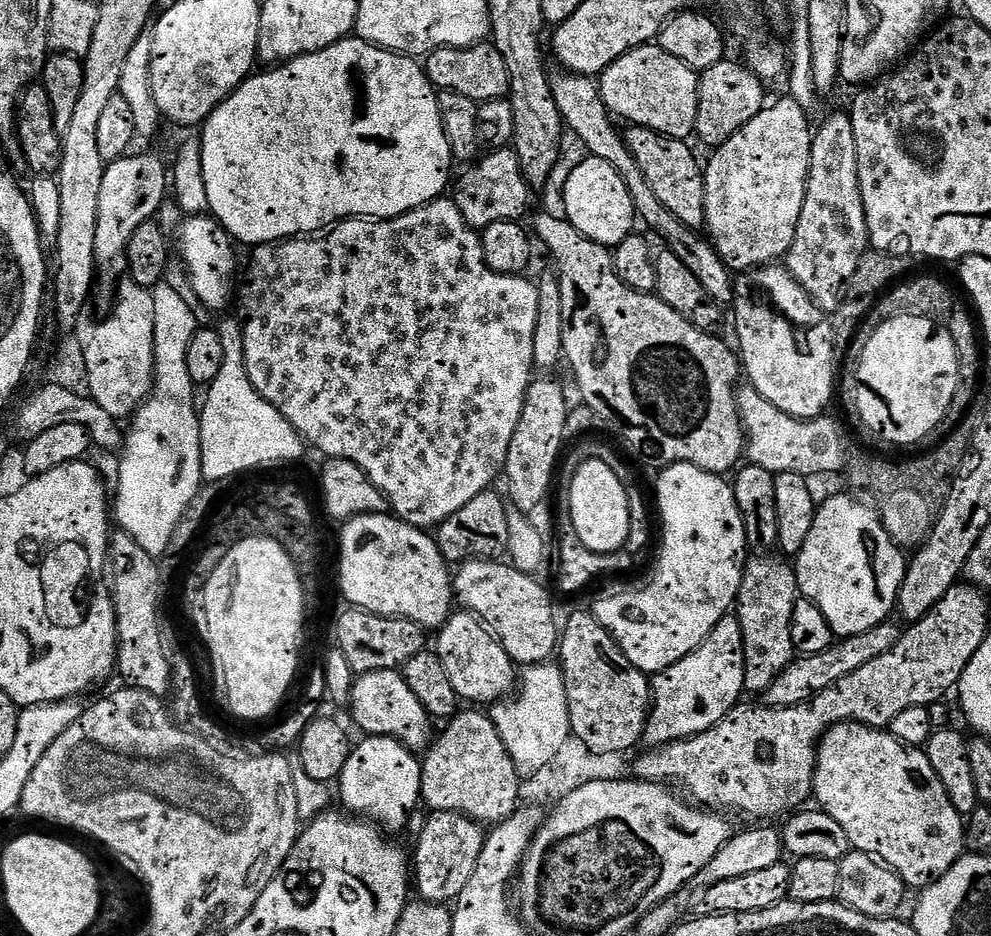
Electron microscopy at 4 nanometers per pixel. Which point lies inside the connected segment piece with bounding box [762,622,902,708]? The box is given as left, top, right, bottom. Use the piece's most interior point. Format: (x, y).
(807, 675)

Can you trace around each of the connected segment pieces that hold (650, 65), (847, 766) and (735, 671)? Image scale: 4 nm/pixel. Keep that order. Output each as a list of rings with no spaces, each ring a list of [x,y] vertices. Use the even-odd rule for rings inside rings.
[[[659,43],[641,44],[618,58],[598,77],[600,96],[613,117],[628,120],[629,125],[649,128],[662,136],[687,141],[696,130],[696,111],[700,101],[697,73],[674,54],[666,54]]]
[[[849,722],[835,724],[825,732],[816,749],[816,777],[812,779],[815,803],[850,838],[852,848],[874,856],[881,864],[891,868],[909,889],[923,890],[941,880],[965,855],[964,833],[966,820],[954,810],[946,786],[934,774],[927,751],[910,748],[893,738],[891,731],[870,728],[867,724]]]
[[[729,614],[716,623],[712,633],[686,658],[670,665],[664,672],[655,673],[650,684],[651,704],[648,725],[644,727],[643,743],[648,743],[648,746],[663,746],[710,730],[727,712],[741,703],[744,695],[744,639],[740,621],[735,615]]]

